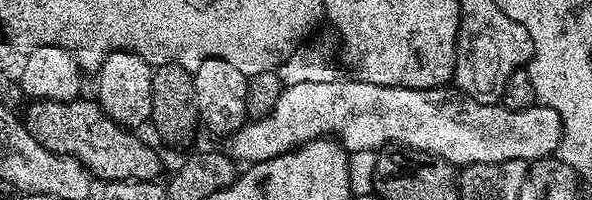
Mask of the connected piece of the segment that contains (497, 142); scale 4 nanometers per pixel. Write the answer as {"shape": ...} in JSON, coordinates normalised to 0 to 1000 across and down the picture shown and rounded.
{"shape":[[[573,395],[568,405],[556,405],[554,415],[500,415],[498,425],[486,425],[478,440],[473,495],[466,495],[466,535],[459,535],[459,555],[453,575],[417,600],[416,620],[407,625],[397,665],[387,670],[387,680],[380,690],[382,725],[378,725],[378,760],[399,815],[451,805],[453,795],[466,795],[481,765],[492,765],[493,750],[505,745],[508,725],[517,725],[524,705],[534,705],[541,685],[556,685],[569,705],[571,720],[584,750],[586,770],[622,750],[644,755],[654,735],[677,735],[682,745],[701,745],[703,755],[723,755],[730,775],[748,785],[753,810],[769,835],[796,825],[797,815],[851,815],[858,795],[878,795],[890,815],[900,815],[916,785],[941,770],[943,720],[949,710],[949,600],[939,555],[932,555],[932,535],[926,535],[914,515],[904,515],[892,545],[856,545],[855,530],[846,515],[840,525],[819,525],[767,435],[748,435],[745,445],[691,445],[689,435],[637,425],[635,415],[622,415],[620,405],[606,405],[603,395],[593,395],[593,405]]]}

